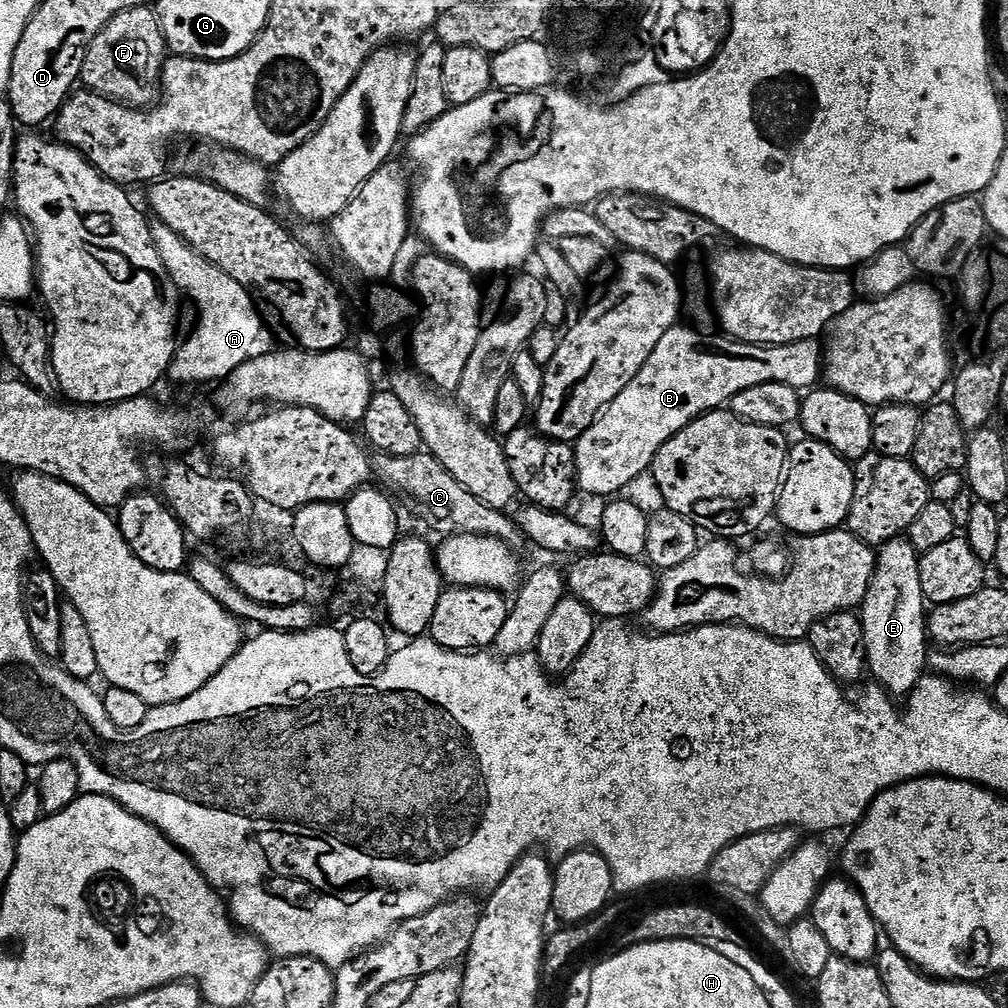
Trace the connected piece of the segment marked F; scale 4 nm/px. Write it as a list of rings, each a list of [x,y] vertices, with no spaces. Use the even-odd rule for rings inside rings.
[[[148,6],[128,8],[125,12],[117,14],[94,38],[94,42],[90,42],[90,46],[86,49],[86,58],[82,62],[79,83],[89,92],[97,92],[106,98],[118,101],[119,104],[144,110],[161,99],[162,92],[158,85],[165,59],[166,45],[159,16]]]

